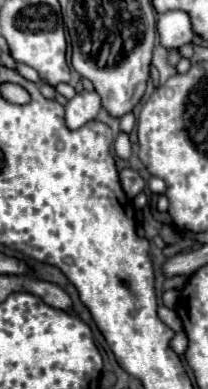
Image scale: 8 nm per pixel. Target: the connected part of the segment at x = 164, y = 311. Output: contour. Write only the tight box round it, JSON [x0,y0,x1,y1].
[157,305,181,331]

